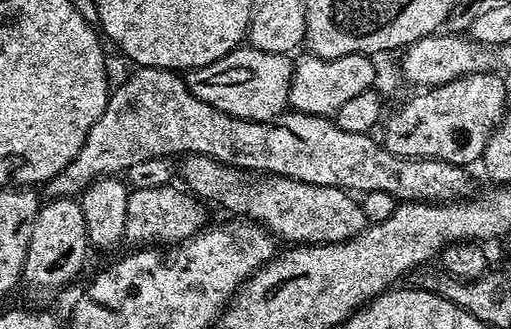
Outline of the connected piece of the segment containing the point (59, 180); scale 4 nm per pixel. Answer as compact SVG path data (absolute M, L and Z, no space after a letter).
M144 66L133 72L135 74L131 78L124 79L119 86L117 83L111 89L104 112L100 120L92 124L80 152L55 178L49 178L41 187L40 194L43 199L77 199L97 178L118 176L130 171L132 164L140 164L149 158L169 159L170 154L203 154L221 162L223 166L236 166L239 170L247 172L267 170L265 173L270 176L291 178L317 186L335 186L347 192L388 192L388 196L398 199L399 203L445 204L465 200L475 193L474 178L469 174L469 169L439 158L398 158L392 152L388 152L379 139L377 142L374 136L360 132L344 132L335 126L329 117L321 114L283 112L272 122L244 120L228 116L212 108L212 104L204 104L204 100L192 96L185 81L173 70L157 70L151 66Z

